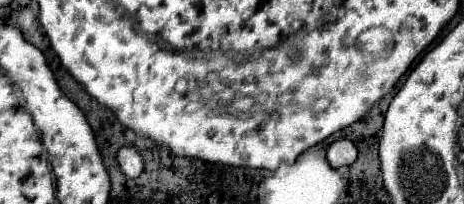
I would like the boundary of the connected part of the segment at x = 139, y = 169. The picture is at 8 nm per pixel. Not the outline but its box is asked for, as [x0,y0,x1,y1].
[117,145,145,179]

